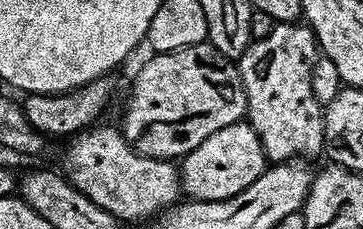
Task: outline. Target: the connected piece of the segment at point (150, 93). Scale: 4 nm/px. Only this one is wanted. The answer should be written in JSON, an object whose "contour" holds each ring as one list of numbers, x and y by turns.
{"contour":[[210,43,188,46,175,52,160,52,151,57,151,60,143,62,142,69,134,76,130,101,120,122,122,135,140,155,177,161,196,150,196,146,200,146,208,134,216,134,216,130,224,130,224,126,232,126,245,117,246,91,238,73,238,65,231,57,221,56]]}

